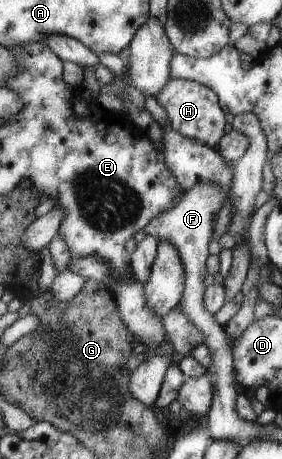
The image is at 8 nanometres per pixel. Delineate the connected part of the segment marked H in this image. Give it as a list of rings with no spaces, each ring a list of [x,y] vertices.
[[[170,78],[155,94],[155,100],[166,111],[170,129],[210,148],[216,148],[219,138],[224,134],[226,120],[215,92],[194,81]]]

